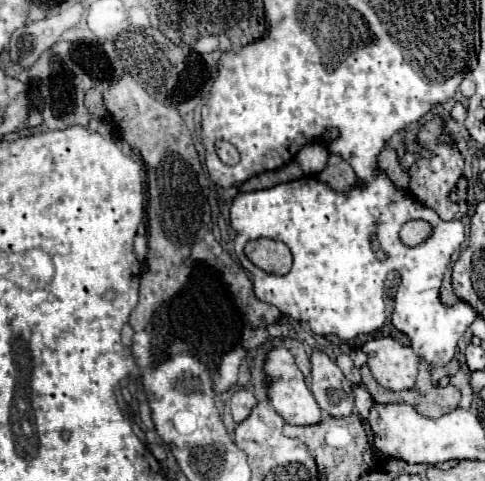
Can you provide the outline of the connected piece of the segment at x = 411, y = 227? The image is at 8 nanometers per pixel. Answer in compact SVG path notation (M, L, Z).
M407 222L402 226L399 235L407 235L407 239L403 239L403 245L415 247L415 245L421 245L431 233L433 233L433 227L427 223Z

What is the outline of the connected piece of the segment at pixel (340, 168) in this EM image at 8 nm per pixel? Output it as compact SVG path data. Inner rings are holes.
M331 155L327 167L317 175L317 179L331 185L335 191L345 191L355 183L355 171L349 163L345 163L343 159L335 159L335 155Z

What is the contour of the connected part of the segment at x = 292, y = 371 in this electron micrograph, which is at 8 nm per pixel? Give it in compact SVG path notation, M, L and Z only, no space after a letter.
M285 347L269 349L265 363L263 363L263 371L265 371L269 403L285 419L285 423L289 423L289 425L311 425L311 423L319 423L319 419L323 419L323 411L317 405L313 393L309 391L309 387L305 383L305 375L297 367L289 349L285 349Z

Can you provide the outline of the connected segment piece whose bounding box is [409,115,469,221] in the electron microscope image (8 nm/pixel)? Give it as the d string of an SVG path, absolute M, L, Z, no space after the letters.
M435 115L435 119L427 121L425 127L421 129L419 133L419 141L433 151L433 159L421 159L417 161L409 171L411 171L411 181L409 181L409 191L425 205L433 207L437 211L437 215L443 219L443 221L459 221L467 211L469 211L469 205L467 203L455 203L455 201L449 201L449 193L455 189L457 181L461 179L463 175L463 159L461 159L461 153L455 145L451 143L445 143L445 145L439 145L437 143L437 137L445 133L445 127L443 127L443 121L439 115Z

